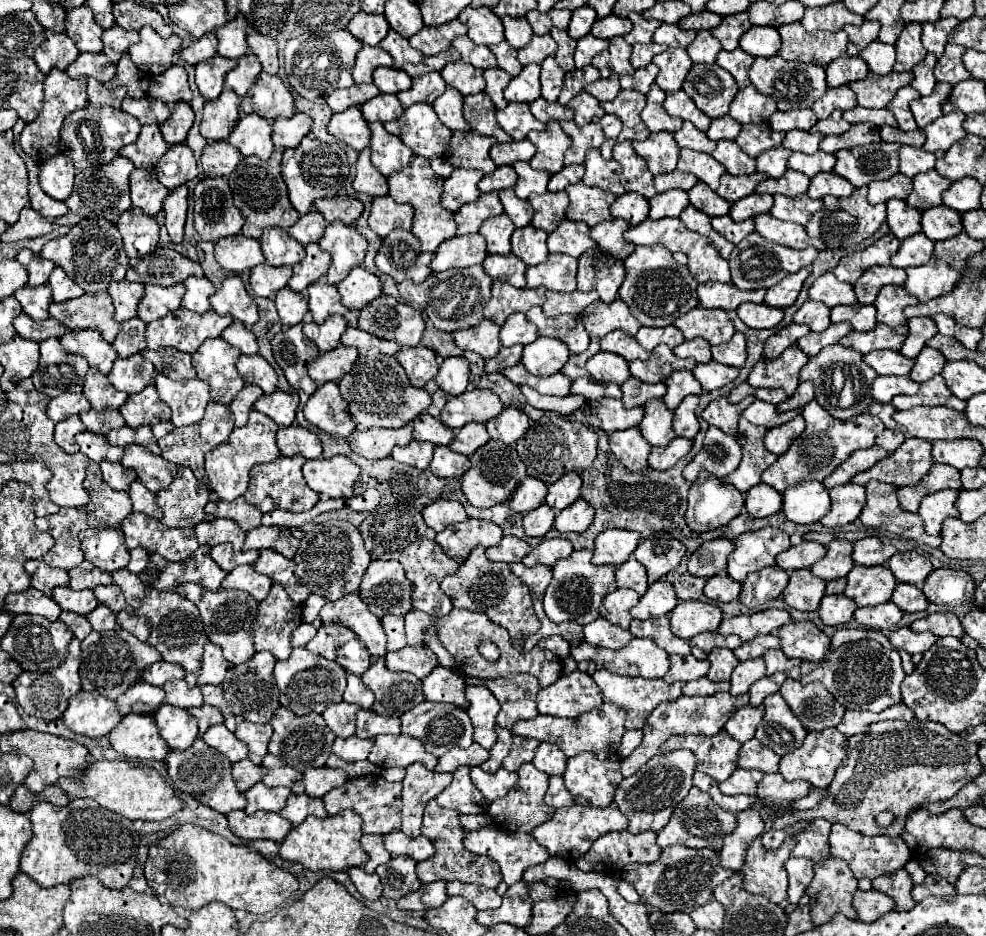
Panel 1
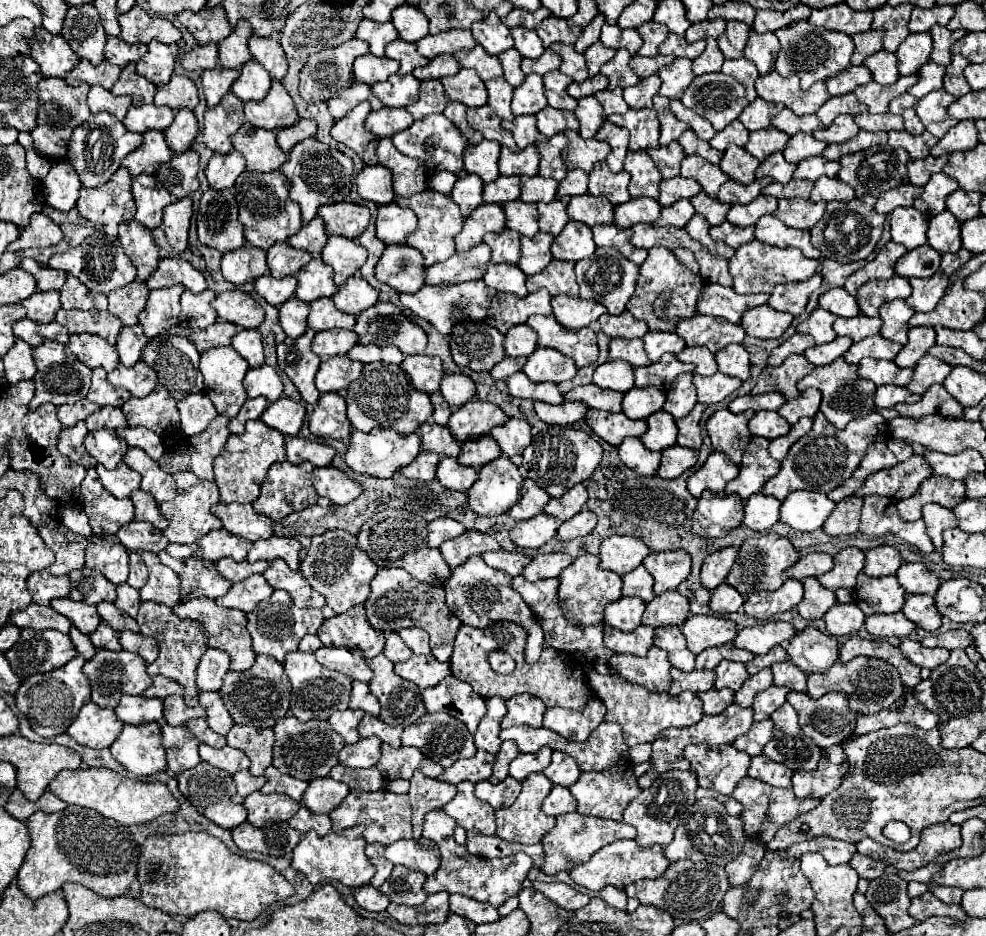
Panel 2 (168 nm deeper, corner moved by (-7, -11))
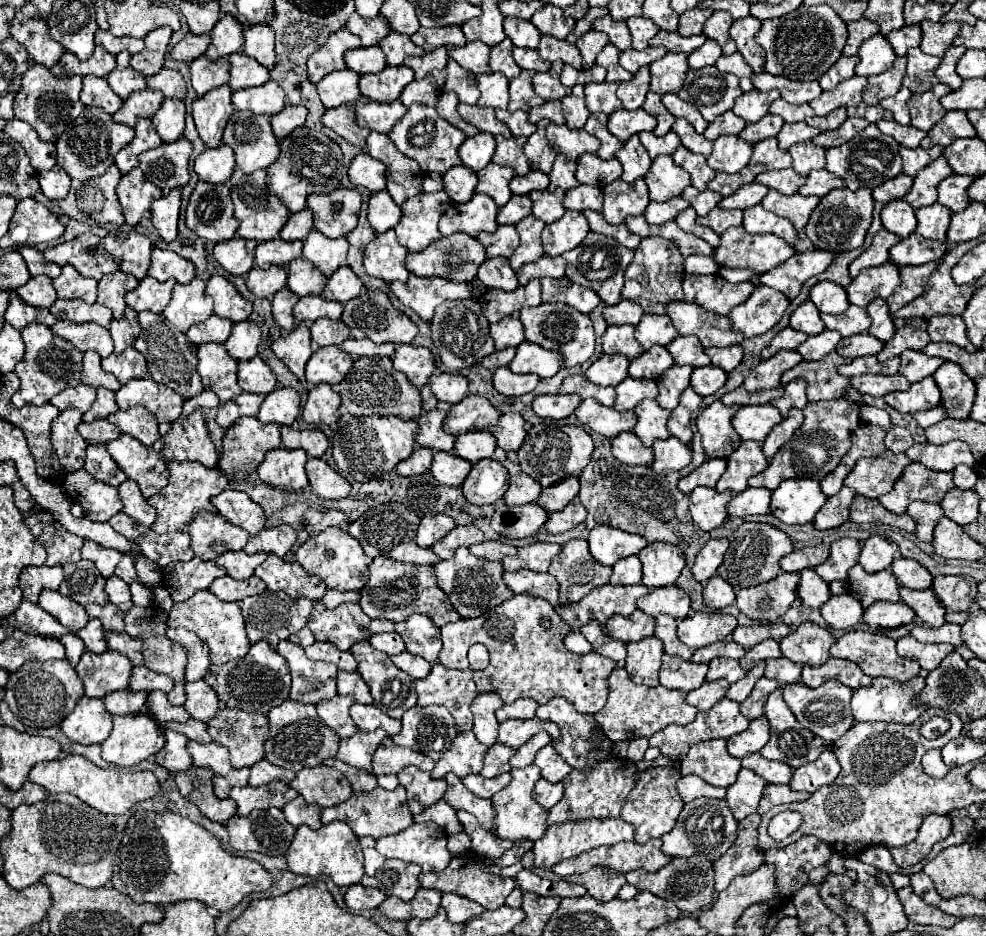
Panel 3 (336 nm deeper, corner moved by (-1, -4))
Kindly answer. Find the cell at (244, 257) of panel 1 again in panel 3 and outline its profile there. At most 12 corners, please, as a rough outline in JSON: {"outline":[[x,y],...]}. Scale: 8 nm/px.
{"outline":[[256,240],[218,242],[214,258],[226,272],[244,276],[254,266]]}

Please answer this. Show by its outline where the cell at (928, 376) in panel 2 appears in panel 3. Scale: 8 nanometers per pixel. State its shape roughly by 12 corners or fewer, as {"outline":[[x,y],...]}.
{"outline":[[906,350],[900,356],[900,374],[908,382],[932,376],[944,362],[924,352]]}

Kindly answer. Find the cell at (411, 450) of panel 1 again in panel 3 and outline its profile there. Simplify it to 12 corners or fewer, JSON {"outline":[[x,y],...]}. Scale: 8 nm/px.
{"outline":[[416,448],[396,466],[400,476],[418,476],[430,470],[432,450]]}

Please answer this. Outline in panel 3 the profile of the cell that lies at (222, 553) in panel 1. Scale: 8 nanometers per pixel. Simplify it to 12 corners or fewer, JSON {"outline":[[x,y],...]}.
{"outline":[[230,550],[216,564],[234,580],[246,580],[266,554]]}

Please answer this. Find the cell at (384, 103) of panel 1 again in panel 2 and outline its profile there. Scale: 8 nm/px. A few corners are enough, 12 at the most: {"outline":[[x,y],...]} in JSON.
{"outline":[[382,107],[370,111],[366,129],[392,137],[414,119],[406,109]]}

